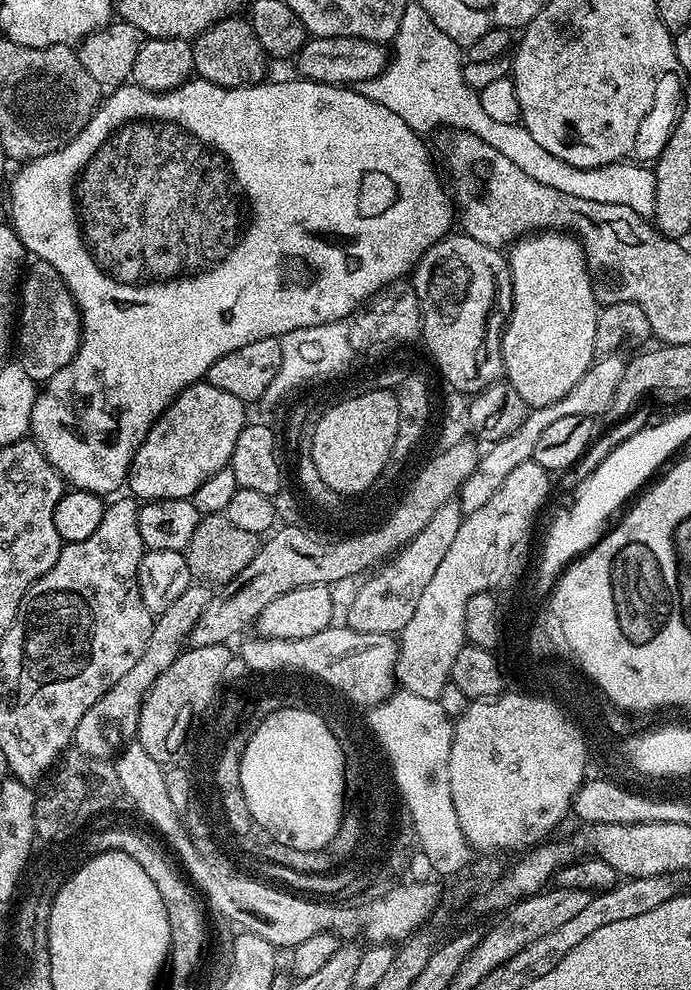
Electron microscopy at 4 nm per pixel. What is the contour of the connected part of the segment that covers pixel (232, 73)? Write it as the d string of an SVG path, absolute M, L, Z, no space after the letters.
M239 15L214 22L214 26L195 37L191 45L195 75L206 82L214 82L214 86L245 88L265 79L264 71L267 70L269 61L262 50L262 42L258 42L258 34L254 34L247 19Z

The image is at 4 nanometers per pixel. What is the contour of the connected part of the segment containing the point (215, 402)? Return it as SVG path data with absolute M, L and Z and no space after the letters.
M206 382L192 384L184 388L174 398L174 402L150 426L142 446L128 467L126 488L137 501L150 500L186 500L192 497L194 490L206 482L218 470L229 467L232 463L234 445L238 443L238 434L242 434L246 417L244 417L245 401L234 398L234 394L226 394L226 390L218 390L218 386L210 386Z

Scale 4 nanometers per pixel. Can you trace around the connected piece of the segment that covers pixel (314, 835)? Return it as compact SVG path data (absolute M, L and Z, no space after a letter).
M304 706L280 708L280 716L266 718L264 725L254 730L240 762L241 792L252 815L253 825L269 832L268 836L273 841L283 844L285 849L292 851L293 848L297 854L319 851L315 845L327 842L338 818L338 772L334 765L337 756L336 747L326 730L322 730L319 712Z

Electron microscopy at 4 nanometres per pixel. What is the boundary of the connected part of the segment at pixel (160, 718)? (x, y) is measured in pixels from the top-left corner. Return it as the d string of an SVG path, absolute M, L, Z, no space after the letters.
M228 644L185 647L179 658L170 662L167 670L162 670L162 674L142 702L135 735L135 739L144 747L146 754L154 758L154 762L168 766L176 755L181 755L185 747L181 741L185 725L192 719L193 712L204 708L206 701L212 696L213 684L216 684L217 677L232 652L233 649Z

